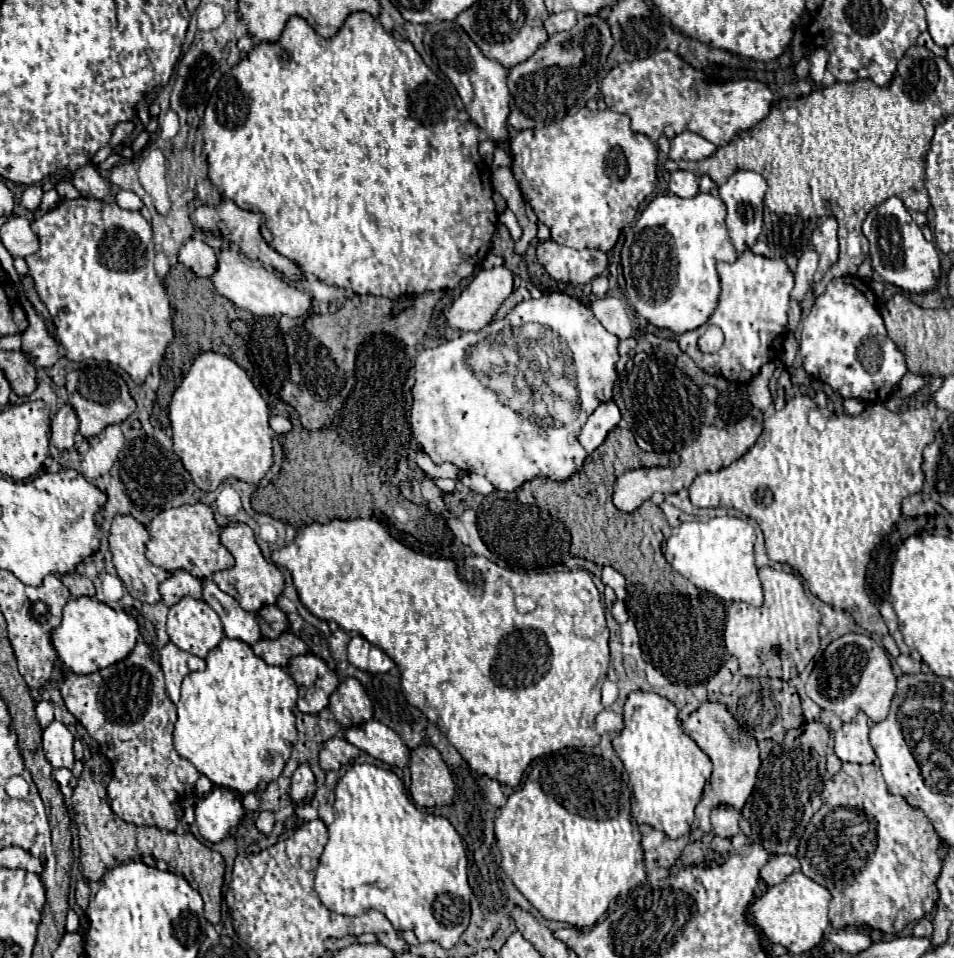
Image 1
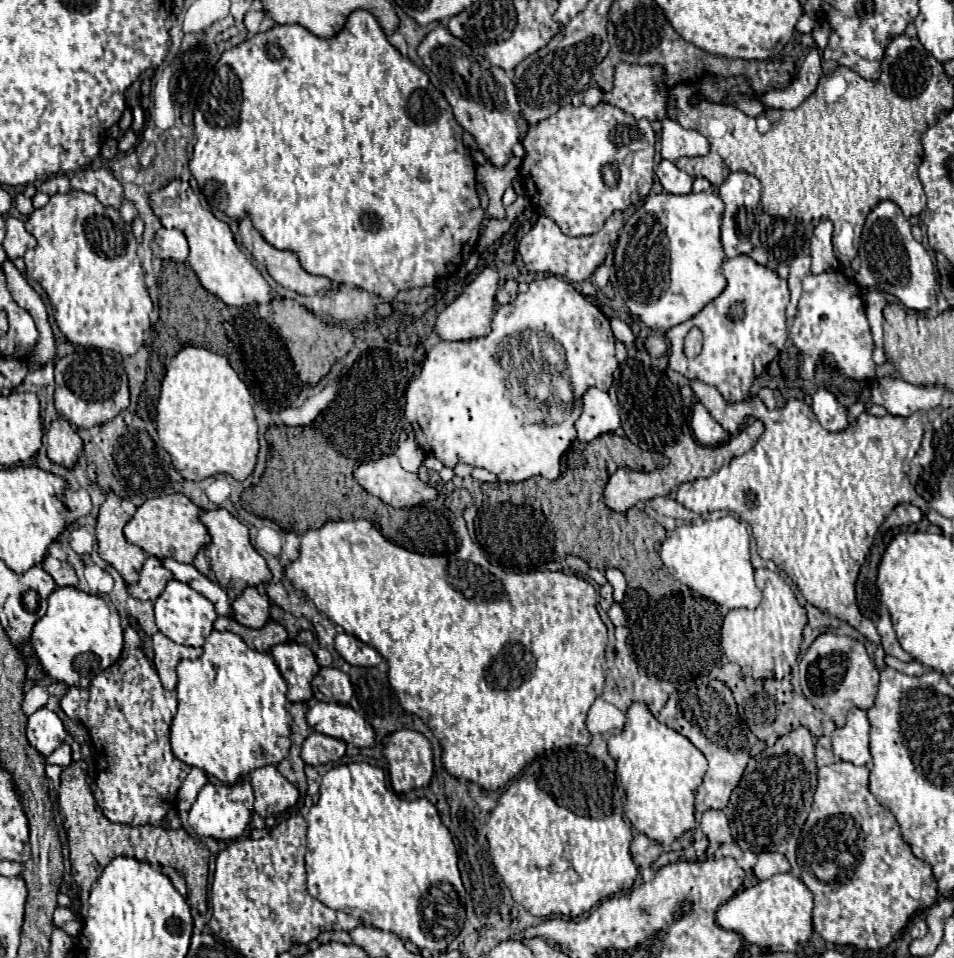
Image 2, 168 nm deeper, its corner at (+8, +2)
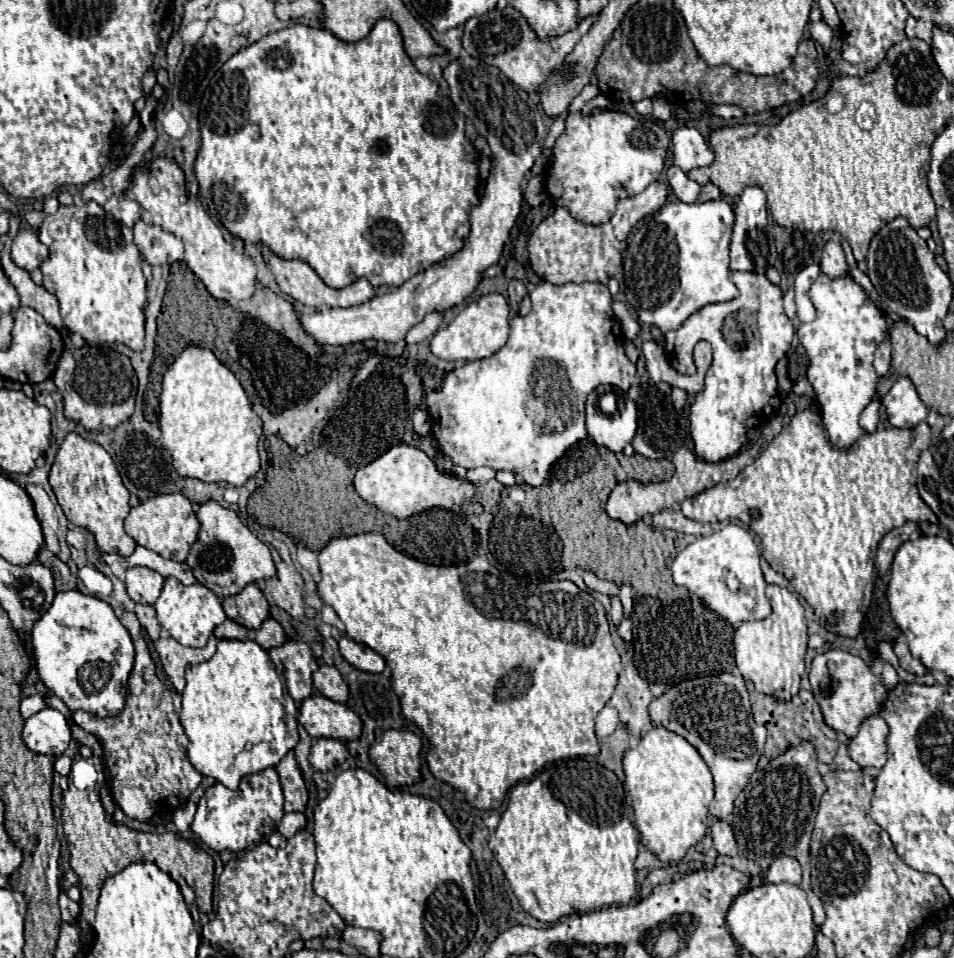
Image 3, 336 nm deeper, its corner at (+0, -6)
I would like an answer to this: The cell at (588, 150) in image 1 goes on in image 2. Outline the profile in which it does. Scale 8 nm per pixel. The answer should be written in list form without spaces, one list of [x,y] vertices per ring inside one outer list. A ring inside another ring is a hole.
[[[608,103],[596,107],[566,105],[522,137],[526,155],[520,177],[538,213],[548,215],[564,235],[594,235],[614,211],[626,211],[650,193],[654,143],[656,135],[646,119],[636,121]]]

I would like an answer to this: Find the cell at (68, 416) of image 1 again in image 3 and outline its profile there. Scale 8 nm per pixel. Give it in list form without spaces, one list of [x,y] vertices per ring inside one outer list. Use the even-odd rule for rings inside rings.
[[[78,433],[66,435],[50,469],[50,485],[70,523],[88,529],[102,551],[120,555],[130,555],[134,551],[136,543],[126,535],[122,525],[130,511],[130,491],[124,487],[112,457],[102,445],[82,439]]]

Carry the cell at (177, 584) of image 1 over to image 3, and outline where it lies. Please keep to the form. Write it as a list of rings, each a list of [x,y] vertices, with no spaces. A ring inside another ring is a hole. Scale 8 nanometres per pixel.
[[[132,567],[126,571],[126,591],[136,603],[144,605],[154,605],[158,599],[162,587],[164,587],[164,577],[148,567]]]

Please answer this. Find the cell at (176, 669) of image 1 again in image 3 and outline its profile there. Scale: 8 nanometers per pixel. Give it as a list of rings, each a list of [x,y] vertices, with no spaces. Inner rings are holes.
[[[212,635],[206,643],[206,647],[200,647],[200,649],[194,649],[194,647],[184,647],[180,645],[176,639],[172,637],[160,637],[154,647],[160,655],[160,661],[162,661],[162,667],[166,671],[166,675],[170,677],[172,685],[176,687],[176,691],[180,693],[186,685],[184,681],[184,671],[186,671],[186,665],[194,665],[194,663],[202,663],[202,661],[208,661],[214,651],[216,651],[216,643],[218,639]]]

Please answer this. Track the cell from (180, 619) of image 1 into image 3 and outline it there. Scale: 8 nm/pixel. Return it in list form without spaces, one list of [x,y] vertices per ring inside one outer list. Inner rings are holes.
[[[166,577],[162,593],[154,603],[154,609],[156,609],[160,625],[176,641],[180,641],[186,647],[204,647],[208,637],[214,633],[214,627],[218,627],[226,619],[220,597],[216,593],[208,591],[208,587],[200,583],[182,585],[178,579],[172,579],[172,577]]]

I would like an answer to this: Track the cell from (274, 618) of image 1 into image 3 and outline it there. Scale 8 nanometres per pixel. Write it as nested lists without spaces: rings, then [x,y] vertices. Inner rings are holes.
[[[248,583],[248,587],[240,591],[240,595],[224,597],[222,605],[224,605],[224,613],[228,619],[248,629],[258,629],[262,621],[270,615],[270,605],[254,583]]]

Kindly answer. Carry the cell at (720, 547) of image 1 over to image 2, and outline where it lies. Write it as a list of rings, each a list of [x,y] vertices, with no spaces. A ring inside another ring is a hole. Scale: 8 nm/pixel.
[[[726,515],[716,521],[684,523],[676,527],[662,543],[660,559],[672,577],[702,597],[716,601],[720,614],[725,616],[727,611],[736,607],[756,609],[762,597],[754,585],[754,567],[750,563],[748,543],[750,535],[746,531],[746,523]]]

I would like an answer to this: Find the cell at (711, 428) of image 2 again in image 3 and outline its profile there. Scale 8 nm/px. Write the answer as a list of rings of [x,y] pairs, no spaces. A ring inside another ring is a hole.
[[[732,271],[730,278],[740,291],[736,299],[706,305],[692,313],[678,329],[664,335],[666,357],[682,375],[696,373],[692,349],[700,339],[706,339],[714,349],[712,365],[704,377],[704,391],[698,391],[688,407],[694,451],[704,461],[722,461],[736,455],[746,443],[748,419],[760,415],[770,405],[780,405],[774,367],[786,355],[794,337],[794,325],[782,309],[778,285],[754,271]]]

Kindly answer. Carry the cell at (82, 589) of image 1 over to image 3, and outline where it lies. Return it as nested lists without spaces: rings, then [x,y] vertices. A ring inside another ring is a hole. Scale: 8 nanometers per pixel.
[[[42,547],[38,551],[38,561],[48,567],[54,575],[54,585],[56,585],[56,591],[70,591],[70,589],[76,589],[76,577],[70,573],[68,565],[62,563],[54,553],[50,553],[46,547]]]

